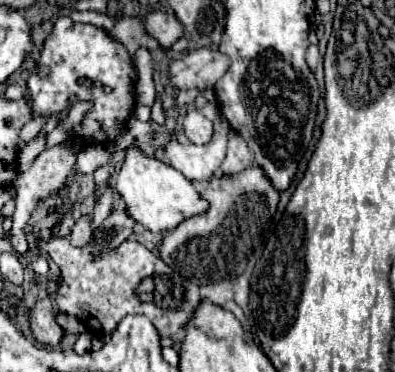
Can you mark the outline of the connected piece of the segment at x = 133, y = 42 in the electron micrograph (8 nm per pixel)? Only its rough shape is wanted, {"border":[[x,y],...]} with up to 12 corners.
{"border":[[140,17],[116,21],[110,37],[126,47],[136,49],[160,48],[144,31]]}

